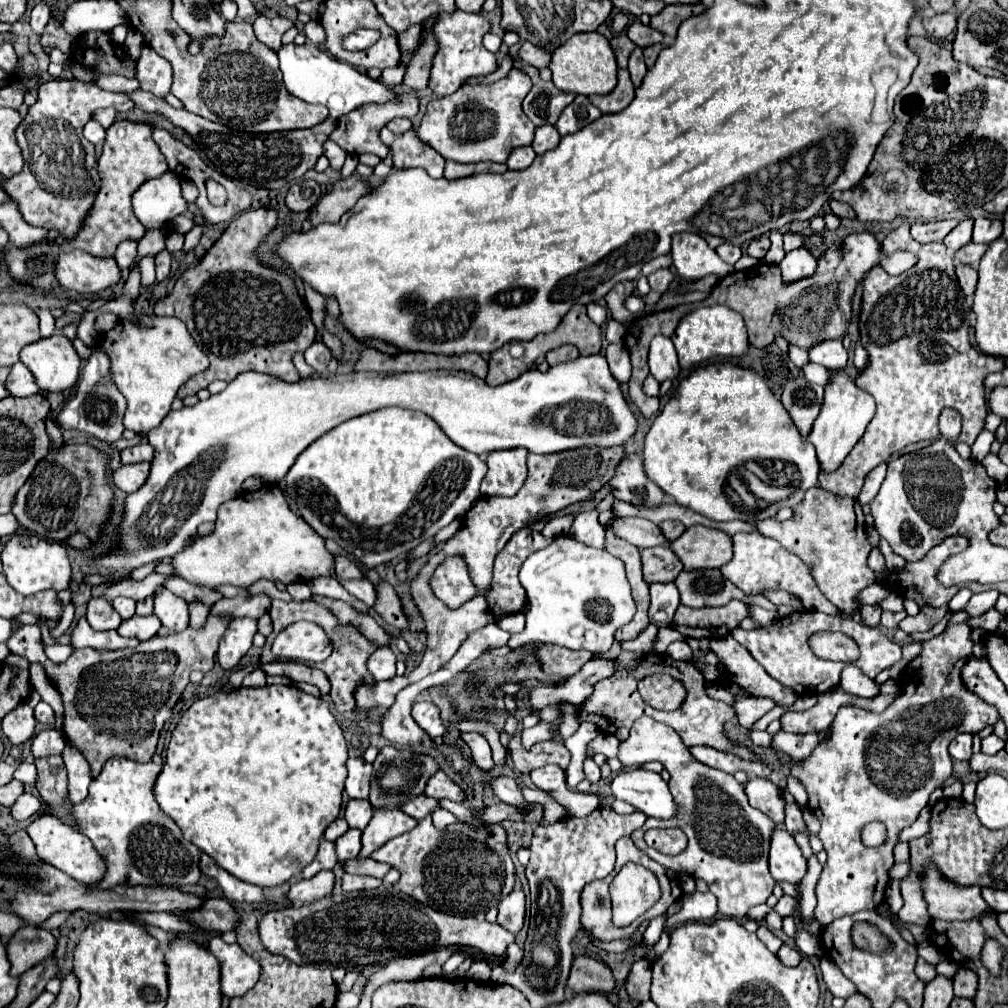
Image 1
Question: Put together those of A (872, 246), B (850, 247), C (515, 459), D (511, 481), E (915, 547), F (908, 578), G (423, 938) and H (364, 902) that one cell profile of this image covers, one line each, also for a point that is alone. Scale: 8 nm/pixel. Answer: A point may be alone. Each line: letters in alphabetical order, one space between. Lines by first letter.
A B
C D
E
F
G H

